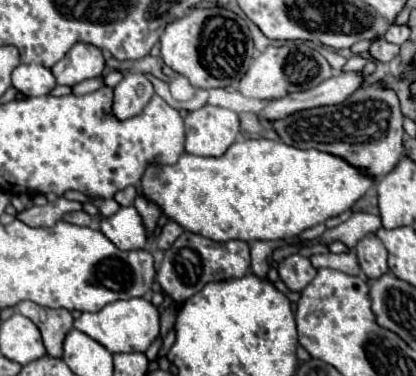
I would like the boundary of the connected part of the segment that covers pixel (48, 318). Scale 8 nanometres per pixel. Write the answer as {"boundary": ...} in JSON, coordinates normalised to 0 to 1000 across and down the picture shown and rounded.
{"boundary":[[[48,801],[38,822],[67,843],[101,886],[111,939],[125,949],[149,949],[149,912],[159,886],[173,875],[173,838],[159,822],[115,822],[77,801]]]}

